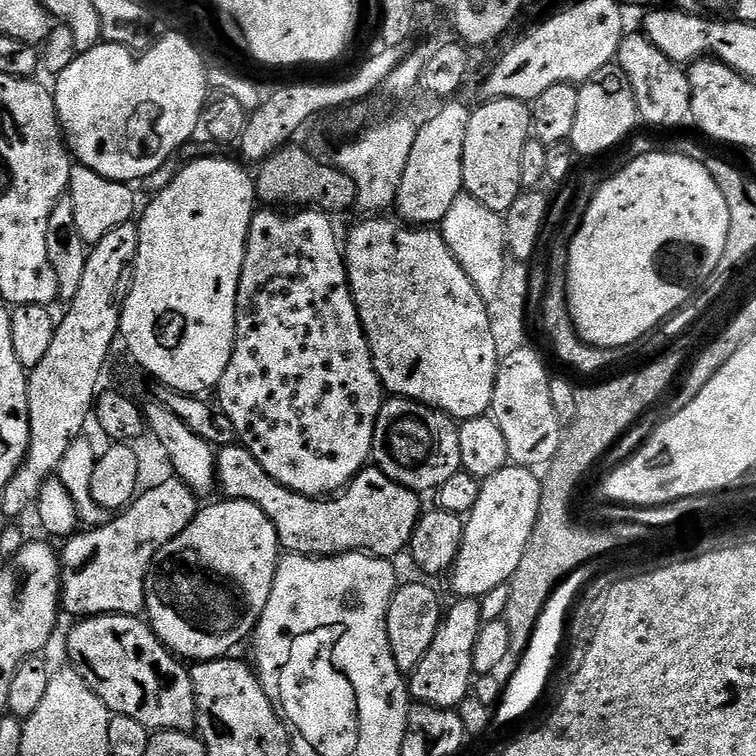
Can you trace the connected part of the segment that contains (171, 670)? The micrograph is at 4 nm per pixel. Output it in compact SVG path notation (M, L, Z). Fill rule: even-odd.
M90 616L81 619L68 632L68 656L71 667L82 674L82 678L102 698L102 702L108 707L109 713L126 718L134 718L134 722L142 722L152 732L192 732L196 728L196 695L192 685L192 673L177 657L168 651L162 641L152 633L151 627L140 616Z

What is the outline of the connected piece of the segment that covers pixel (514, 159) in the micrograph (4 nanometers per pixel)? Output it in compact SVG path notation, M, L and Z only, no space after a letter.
M510 98L485 99L483 103L481 108L471 109L472 117L466 126L466 146L462 146L464 192L482 206L503 214L514 206L514 198L522 191L522 150L532 136L532 109L525 101Z

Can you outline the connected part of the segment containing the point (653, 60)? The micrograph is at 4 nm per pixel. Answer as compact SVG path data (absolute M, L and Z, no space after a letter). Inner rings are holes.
M643 34L625 35L624 40L618 46L616 51L615 63L626 74L630 86L634 90L636 99L636 115L641 121L653 124L656 128L676 128L679 124L689 123L692 114L692 103L690 102L690 82L688 81L687 71L681 65L674 63L654 42L650 42L647 36Z

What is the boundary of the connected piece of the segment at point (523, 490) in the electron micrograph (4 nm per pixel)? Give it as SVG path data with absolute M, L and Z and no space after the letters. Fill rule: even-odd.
M509 466L483 480L478 500L464 520L464 537L450 579L455 595L479 598L511 580L534 532L542 480L533 469Z

